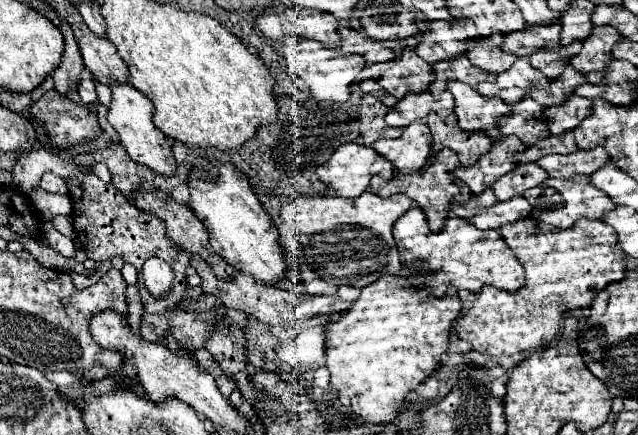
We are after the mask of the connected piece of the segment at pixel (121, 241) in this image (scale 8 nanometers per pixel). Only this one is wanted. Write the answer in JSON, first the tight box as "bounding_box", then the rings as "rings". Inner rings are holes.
{"bounding_box":[67,167,189,313],"rings":[[[81,167],[79,173],[75,173],[73,177],[67,177],[67,189],[69,189],[69,199],[73,203],[73,215],[71,215],[73,229],[77,233],[81,249],[87,253],[87,257],[93,261],[121,257],[125,263],[131,263],[139,273],[137,289],[141,293],[147,313],[165,313],[169,309],[175,309],[175,305],[185,299],[185,289],[187,289],[185,269],[189,265],[189,255],[183,253],[181,247],[175,245],[167,237],[165,223],[161,223],[161,219],[157,215],[145,213],[145,211],[137,209],[133,203],[129,203],[119,189],[101,181],[93,173],[93,167]],[[149,257],[159,257],[159,259],[167,261],[175,273],[175,281],[173,281],[171,291],[161,299],[155,299],[143,283],[141,267]]]}

